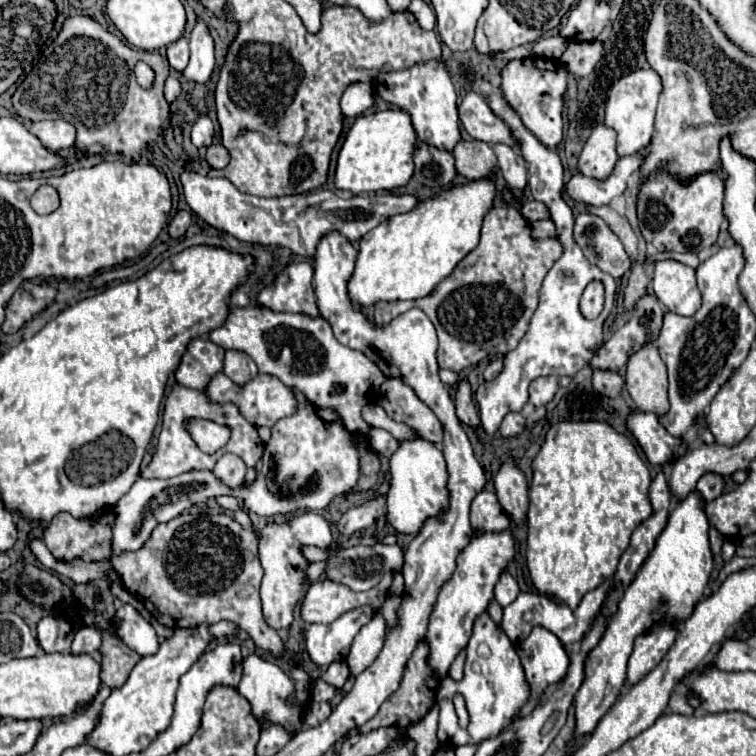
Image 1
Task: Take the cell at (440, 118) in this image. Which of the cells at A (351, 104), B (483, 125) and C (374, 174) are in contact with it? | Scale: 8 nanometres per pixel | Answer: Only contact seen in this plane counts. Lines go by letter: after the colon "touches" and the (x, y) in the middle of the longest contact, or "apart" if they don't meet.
A: touches (373, 87)
B: touches (458, 119)
C: touches (411, 120)

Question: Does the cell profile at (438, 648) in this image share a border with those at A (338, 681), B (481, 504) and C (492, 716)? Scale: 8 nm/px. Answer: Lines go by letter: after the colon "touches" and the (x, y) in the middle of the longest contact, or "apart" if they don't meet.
A: apart
B: touches (494, 530)
C: touches (472, 628)

